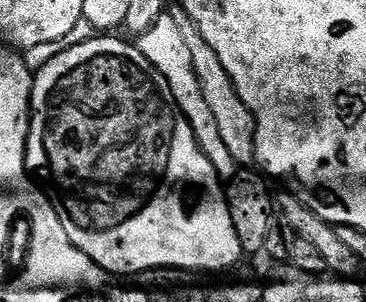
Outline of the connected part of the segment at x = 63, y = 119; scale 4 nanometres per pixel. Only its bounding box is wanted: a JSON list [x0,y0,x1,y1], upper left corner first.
[24,37,242,277]

